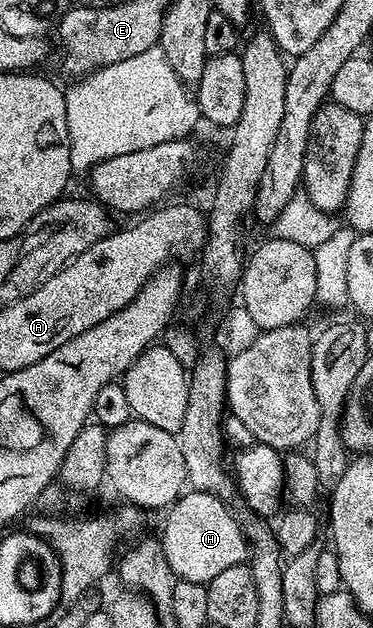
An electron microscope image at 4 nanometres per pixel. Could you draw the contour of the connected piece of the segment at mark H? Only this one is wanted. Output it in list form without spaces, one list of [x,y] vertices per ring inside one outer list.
[[[191,489],[169,507],[166,527],[160,533],[164,556],[175,579],[208,583],[224,568],[241,566],[248,558],[248,539],[243,523],[234,519],[227,503],[203,490]]]

